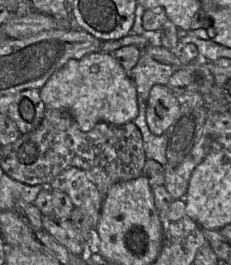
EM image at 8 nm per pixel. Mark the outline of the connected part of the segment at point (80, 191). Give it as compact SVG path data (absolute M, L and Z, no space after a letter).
M68 167L49 185L52 189L66 193L73 205L82 210L89 225L97 228L103 196L87 172L78 167Z

